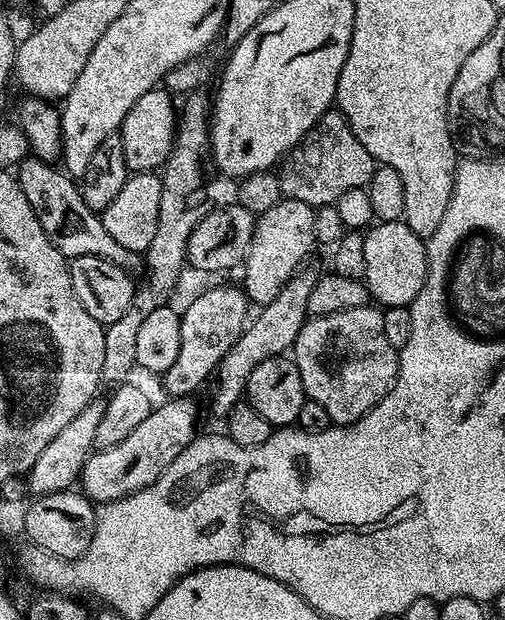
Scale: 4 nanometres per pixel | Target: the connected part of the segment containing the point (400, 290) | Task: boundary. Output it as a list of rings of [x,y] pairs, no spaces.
[[[400,220],[376,222],[367,229],[364,249],[366,270],[363,282],[368,287],[369,297],[384,308],[408,308],[428,277],[428,249],[425,241]]]

